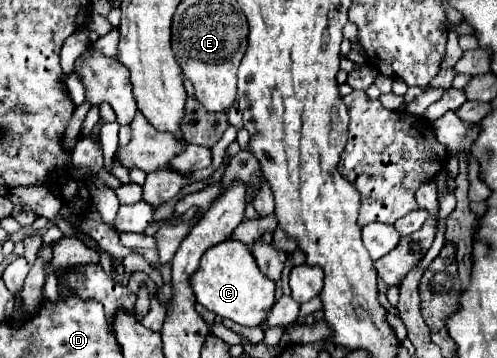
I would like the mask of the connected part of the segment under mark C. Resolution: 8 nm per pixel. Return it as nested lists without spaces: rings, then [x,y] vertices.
[[[238,240],[220,242],[204,254],[198,272],[192,276],[192,288],[204,308],[242,326],[262,326],[276,304],[276,284],[260,272],[250,248]]]

